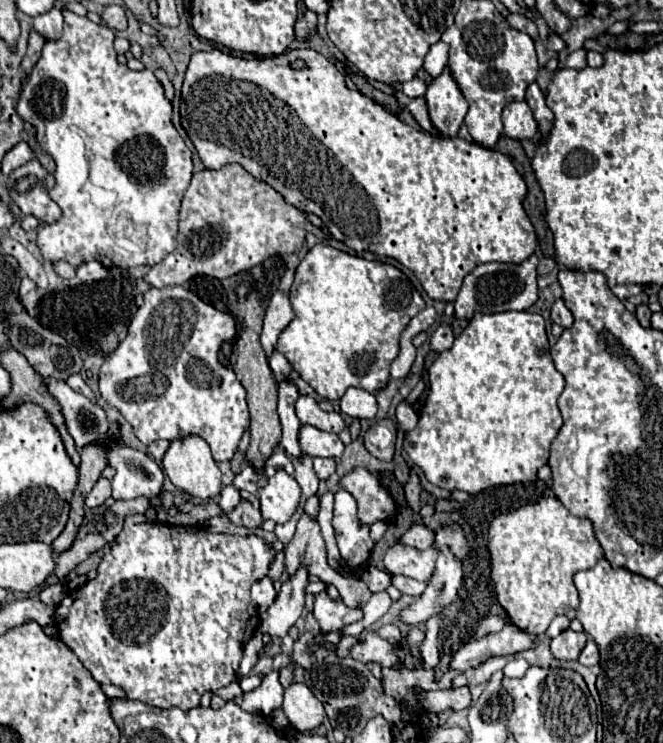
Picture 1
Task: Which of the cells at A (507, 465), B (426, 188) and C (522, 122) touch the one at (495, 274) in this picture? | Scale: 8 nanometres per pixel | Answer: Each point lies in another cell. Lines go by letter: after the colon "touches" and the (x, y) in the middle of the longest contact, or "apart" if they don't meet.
A: touches (497, 312)
B: touches (489, 262)
C: apart

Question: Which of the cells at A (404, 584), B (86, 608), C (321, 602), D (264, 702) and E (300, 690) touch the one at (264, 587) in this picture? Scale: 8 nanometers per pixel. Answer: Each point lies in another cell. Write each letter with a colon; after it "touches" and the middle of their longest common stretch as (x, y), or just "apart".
A: apart
B: touches (251, 598)
C: apart
D: apart
E: apart

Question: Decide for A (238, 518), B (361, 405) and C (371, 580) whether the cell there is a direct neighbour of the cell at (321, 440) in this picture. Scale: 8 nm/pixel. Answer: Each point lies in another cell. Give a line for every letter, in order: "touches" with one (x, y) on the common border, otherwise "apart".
A: apart
B: apart
C: apart

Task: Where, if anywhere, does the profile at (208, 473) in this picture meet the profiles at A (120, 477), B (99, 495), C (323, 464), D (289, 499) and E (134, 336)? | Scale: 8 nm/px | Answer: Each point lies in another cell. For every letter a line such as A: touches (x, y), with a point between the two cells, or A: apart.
A: touches (161, 467)
B: apart
C: apart
D: apart
E: touches (203, 439)

